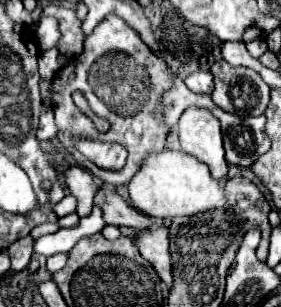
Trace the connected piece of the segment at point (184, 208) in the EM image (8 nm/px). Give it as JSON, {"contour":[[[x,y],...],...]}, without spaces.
{"contour":[[[162,150],[146,158],[140,172],[130,180],[128,192],[130,192],[132,206],[136,206],[146,216],[158,218],[158,220],[166,220],[166,218],[172,220],[176,216],[196,216],[200,212],[224,208],[226,206],[226,192],[224,192],[226,182],[228,182],[228,176],[220,180],[212,178],[208,166],[198,162],[190,154]]]}

